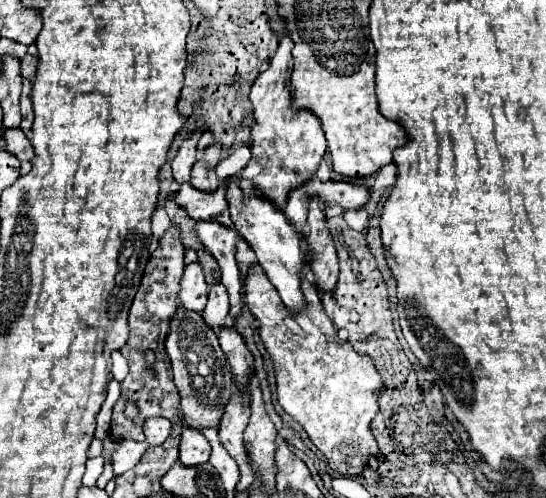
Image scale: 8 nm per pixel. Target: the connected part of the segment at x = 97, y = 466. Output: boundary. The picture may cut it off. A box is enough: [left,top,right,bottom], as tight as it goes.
[83,456,103,482]

